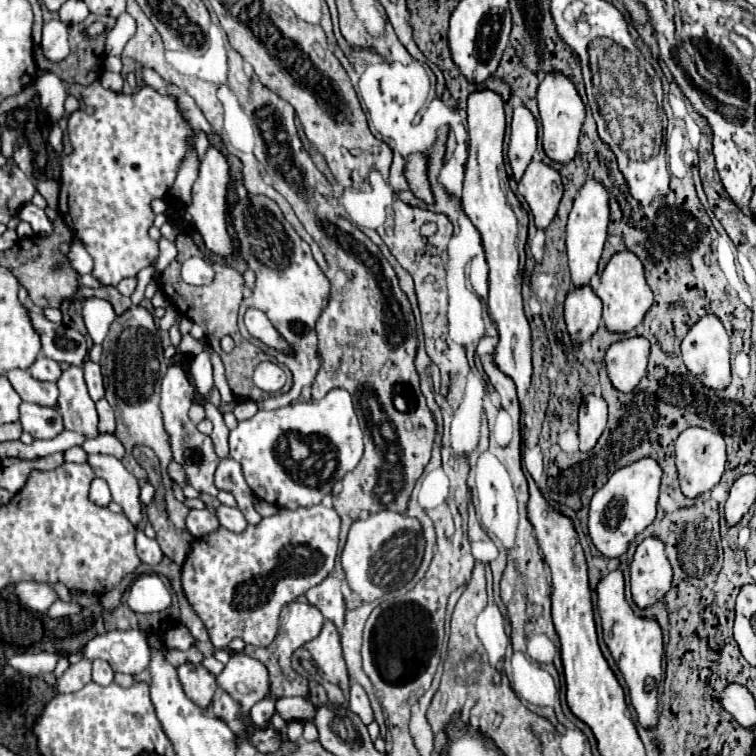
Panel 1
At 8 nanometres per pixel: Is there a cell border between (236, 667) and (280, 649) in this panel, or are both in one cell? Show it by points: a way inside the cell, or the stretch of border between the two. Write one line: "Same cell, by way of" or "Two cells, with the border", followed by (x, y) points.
Two cells, with the border (244, 651), (247, 656), (259, 660), (259, 662), (262, 662), (267, 667), (269, 691), (266, 697)

